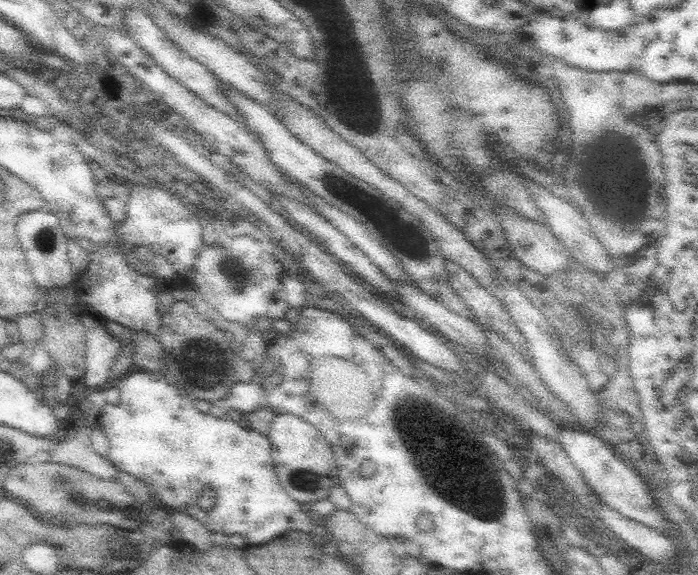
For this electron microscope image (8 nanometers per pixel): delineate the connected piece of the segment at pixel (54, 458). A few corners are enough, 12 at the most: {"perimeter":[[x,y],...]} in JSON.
{"perimeter":[[91,424],[53,446],[51,462],[75,466],[101,480],[117,478],[107,456],[91,448]]}

